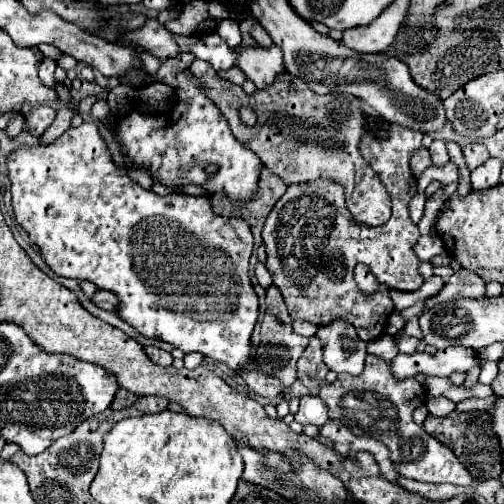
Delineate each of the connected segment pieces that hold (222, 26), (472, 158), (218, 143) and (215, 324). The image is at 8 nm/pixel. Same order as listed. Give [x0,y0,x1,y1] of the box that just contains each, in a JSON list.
[[217,19,242,47],[462,143,490,171],[116,71,262,199],[8,121,288,399]]

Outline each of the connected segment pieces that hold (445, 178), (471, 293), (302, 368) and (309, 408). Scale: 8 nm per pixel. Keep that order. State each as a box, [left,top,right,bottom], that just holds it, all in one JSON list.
[[418,163,458,191],[416,269,486,317],[298,337,328,391],[294,395,328,425]]

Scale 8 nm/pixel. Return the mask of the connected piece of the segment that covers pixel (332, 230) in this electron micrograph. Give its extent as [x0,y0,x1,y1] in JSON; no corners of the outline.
[262,125,424,343]

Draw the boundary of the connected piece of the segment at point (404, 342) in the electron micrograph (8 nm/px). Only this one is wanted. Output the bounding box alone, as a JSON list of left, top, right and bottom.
[398,335,418,353]

